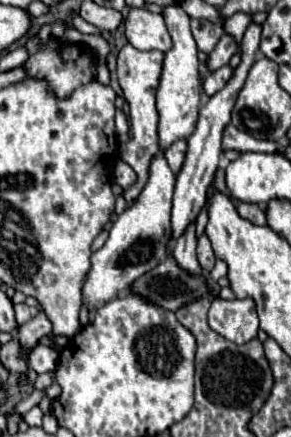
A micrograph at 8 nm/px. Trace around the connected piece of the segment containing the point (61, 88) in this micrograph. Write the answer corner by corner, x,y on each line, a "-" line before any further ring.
43,24
41,30
33,38
27,40
25,48
29,52
29,58
23,64
27,78
47,82
47,88
51,90
51,94
55,94
55,98
69,98
73,90
77,90
79,86
87,82
93,82
97,76
95,52
87,44
81,44
81,42
61,42
53,38
51,24

